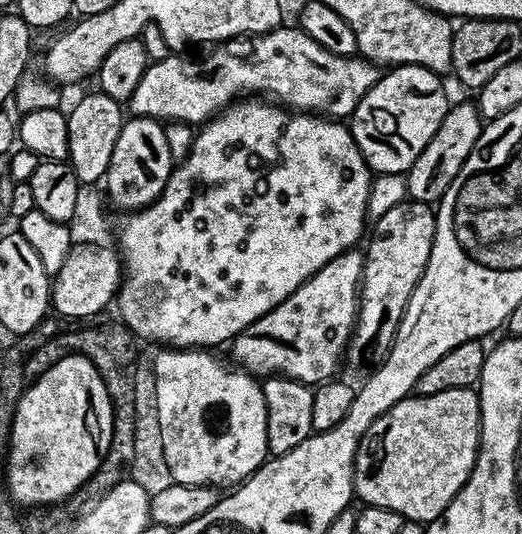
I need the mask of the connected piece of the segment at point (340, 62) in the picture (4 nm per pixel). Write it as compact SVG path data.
M294 24L269 30L255 42L258 43L247 58L226 58L216 63L214 70L203 74L198 74L196 63L178 58L182 56L150 62L144 76L140 76L140 84L136 84L136 92L128 100L129 113L166 122L205 124L235 100L262 95L295 112L346 120L380 77L379 67L367 58L336 56L336 52L320 48L312 36Z

